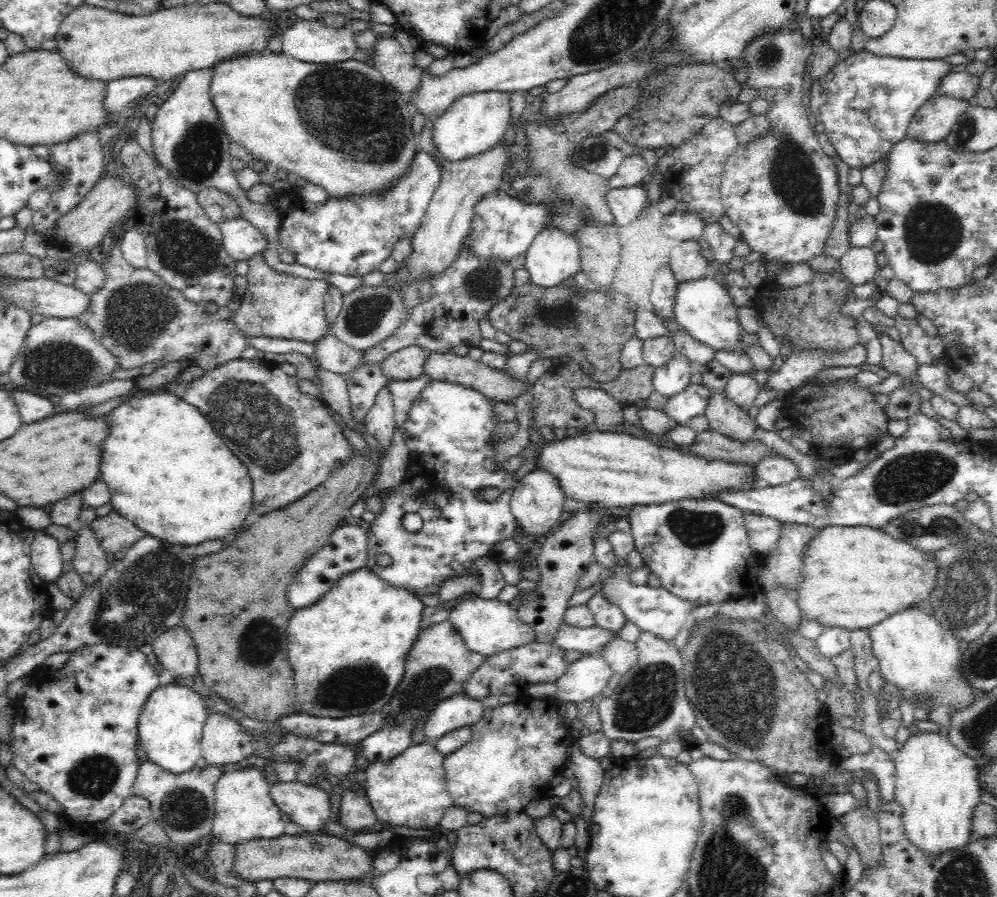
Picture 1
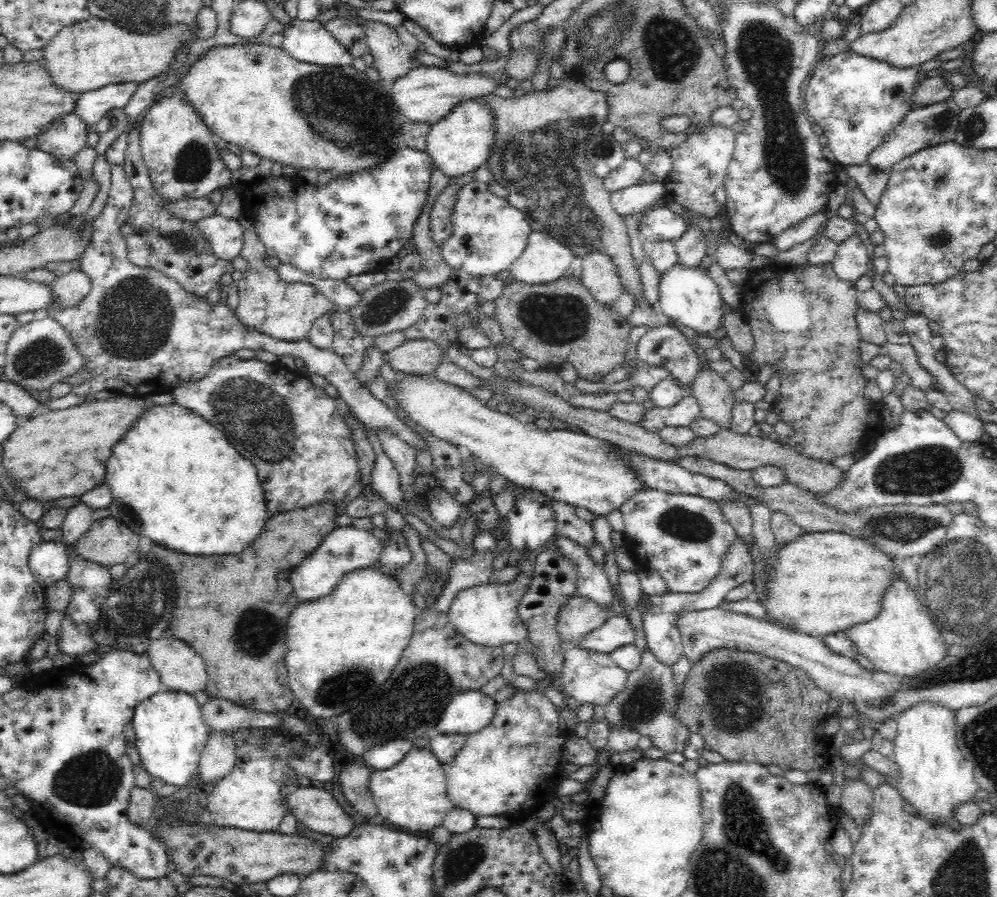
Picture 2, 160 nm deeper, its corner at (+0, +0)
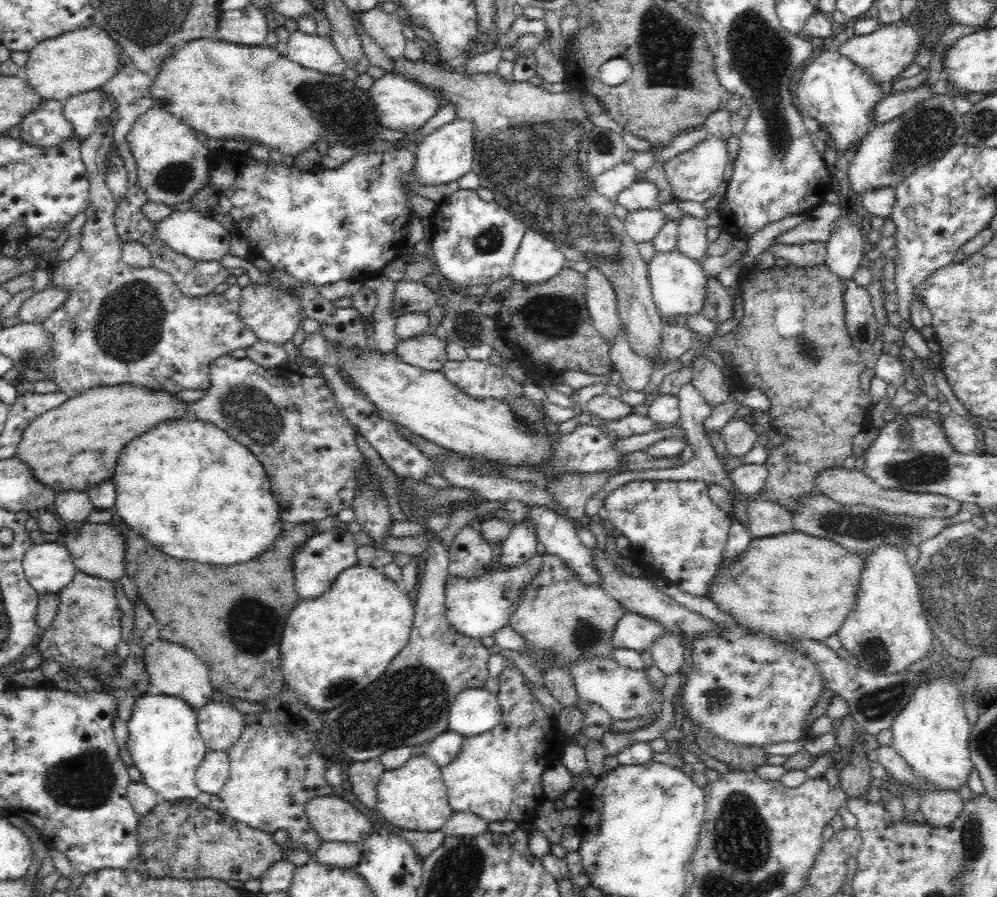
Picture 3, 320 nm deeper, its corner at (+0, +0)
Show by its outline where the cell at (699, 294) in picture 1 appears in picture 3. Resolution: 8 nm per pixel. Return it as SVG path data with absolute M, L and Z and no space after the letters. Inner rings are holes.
M672 248L670 252L656 250L647 265L650 290L655 305L665 321L678 314L686 316L686 314L698 314L702 310L708 275L702 269L699 260L688 258L677 248Z

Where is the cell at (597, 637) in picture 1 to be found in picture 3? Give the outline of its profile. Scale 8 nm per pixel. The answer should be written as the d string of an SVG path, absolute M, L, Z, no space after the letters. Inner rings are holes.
M627 612L617 622L613 632L613 645L616 649L629 648L642 653L650 650L653 642L666 633L672 632L654 619Z

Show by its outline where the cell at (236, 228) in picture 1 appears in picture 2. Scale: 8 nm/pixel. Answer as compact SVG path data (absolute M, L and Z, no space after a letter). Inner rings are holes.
M214 213L192 223L210 245L214 257L230 262L239 255L243 238L242 227L236 219Z

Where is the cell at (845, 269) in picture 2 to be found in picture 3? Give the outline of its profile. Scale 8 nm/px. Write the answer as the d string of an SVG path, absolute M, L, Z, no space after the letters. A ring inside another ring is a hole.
M845 214L832 220L832 232L823 243L825 265L841 279L852 278L861 265L862 252L867 249L865 234Z

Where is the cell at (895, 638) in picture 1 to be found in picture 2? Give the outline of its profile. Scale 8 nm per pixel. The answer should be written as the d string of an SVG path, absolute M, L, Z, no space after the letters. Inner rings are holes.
M900 565L894 566L892 578L888 578L888 588L880 600L880 608L880 613L873 620L854 624L846 630L852 641L851 646L858 647L858 653L870 660L874 671L916 676L945 657L948 645L944 643L936 625L920 604L914 587L900 575Z

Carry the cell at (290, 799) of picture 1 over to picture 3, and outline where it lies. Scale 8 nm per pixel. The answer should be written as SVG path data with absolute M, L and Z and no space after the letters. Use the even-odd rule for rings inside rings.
M316 797L306 805L310 825L322 842L364 844L375 825L364 812L342 797Z

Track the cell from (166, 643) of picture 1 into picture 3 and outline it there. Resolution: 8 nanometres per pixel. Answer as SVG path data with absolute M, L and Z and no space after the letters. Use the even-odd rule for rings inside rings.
M158 638L143 649L141 655L144 670L148 673L148 681L158 688L160 694L178 697L196 711L212 701L214 688L209 679L207 666L190 649Z

